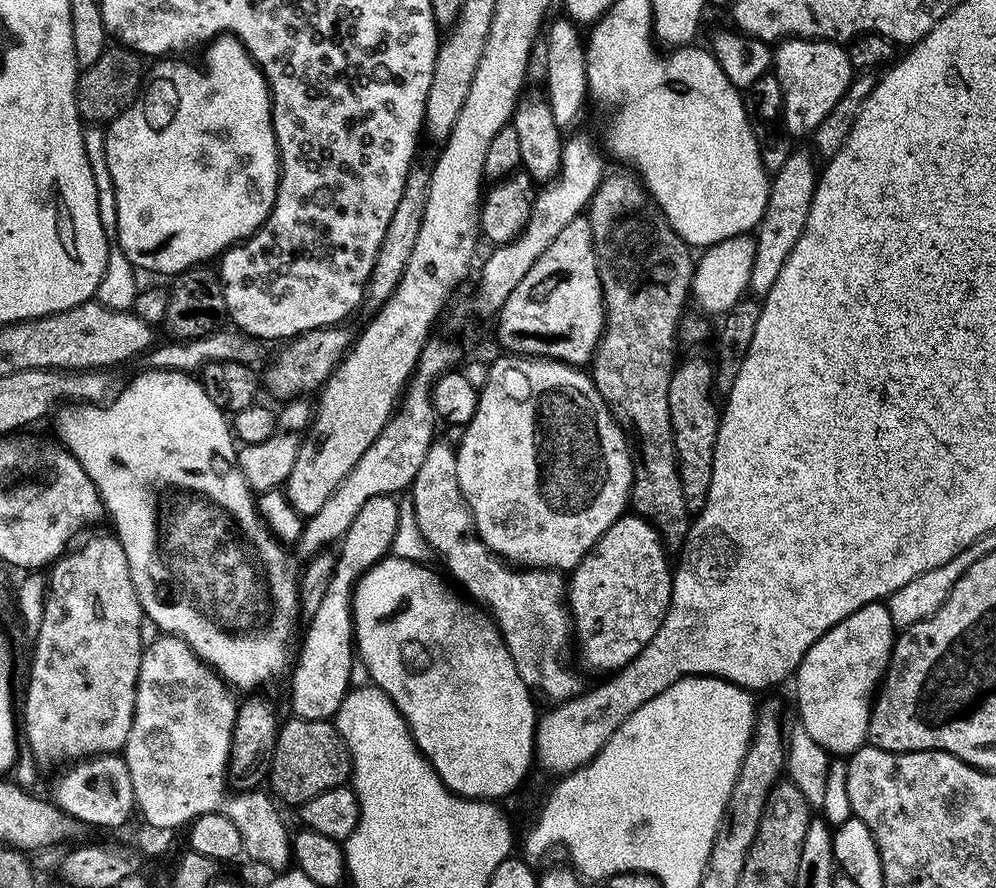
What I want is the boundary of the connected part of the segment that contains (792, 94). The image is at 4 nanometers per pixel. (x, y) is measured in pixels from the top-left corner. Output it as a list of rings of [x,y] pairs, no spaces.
[[[785,38],[774,48],[774,75],[784,99],[784,126],[787,135],[807,137],[834,110],[854,79],[847,47],[830,40]]]

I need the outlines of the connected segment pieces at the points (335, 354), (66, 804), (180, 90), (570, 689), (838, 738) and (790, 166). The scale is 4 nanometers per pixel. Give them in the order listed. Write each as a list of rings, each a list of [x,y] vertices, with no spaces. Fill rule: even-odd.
[[[333,326],[331,328],[315,328],[303,332],[300,336],[289,339],[280,352],[280,360],[276,360],[268,369],[262,372],[263,387],[269,388],[280,402],[303,397],[323,388],[328,377],[336,371],[341,360],[354,343],[354,332],[344,328],[348,326]]]
[[[101,754],[73,763],[72,768],[56,784],[54,803],[69,812],[81,825],[97,824],[100,828],[120,828],[124,824],[126,769],[123,755]]]
[[[223,35],[216,37],[207,45],[206,51],[208,53],[204,56],[204,72],[199,72],[192,64],[183,64],[183,59],[180,58],[164,58],[152,68],[152,77],[148,80],[148,85],[144,88],[144,93],[137,95],[133,99],[132,103],[128,105],[125,112],[116,117],[107,125],[104,133],[104,141],[106,142],[106,166],[110,170],[110,178],[112,179],[112,185],[114,186],[114,194],[116,195],[116,210],[114,213],[114,219],[116,219],[116,232],[114,228],[114,240],[126,254],[126,258],[132,263],[133,268],[137,270],[143,270],[145,268],[148,272],[161,272],[164,276],[172,276],[171,278],[179,277],[180,273],[187,272],[195,269],[203,260],[208,260],[211,256],[219,257],[221,254],[228,251],[237,242],[243,242],[256,231],[257,228],[261,228],[264,224],[264,219],[270,214],[270,210],[274,206],[274,198],[276,197],[276,191],[278,190],[278,182],[280,181],[280,155],[276,149],[276,135],[274,134],[274,126],[272,125],[272,93],[268,91],[268,79],[260,72],[260,67],[252,61],[252,56],[244,48],[244,43],[241,40],[237,40],[235,36]]]
[[[442,438],[437,439],[427,451],[426,460],[410,487],[410,503],[424,541],[433,553],[437,552],[444,559],[447,575],[461,589],[464,587],[473,596],[469,597],[487,609],[496,621],[518,674],[529,689],[541,688],[552,702],[579,696],[582,691],[579,674],[564,668],[560,661],[574,632],[566,603],[565,577],[560,577],[563,575],[559,571],[546,568],[509,566],[491,552],[479,536],[473,534],[472,512],[458,486],[457,474],[456,448]]]
[[[887,603],[867,604],[835,624],[825,636],[818,638],[818,642],[810,646],[800,667],[796,669],[794,681],[796,680],[796,708],[800,711],[799,723],[833,757],[847,758],[859,748],[865,747],[868,740],[868,719],[872,717],[873,697],[877,695],[878,685],[888,671],[893,643],[894,627]]]
[[[793,150],[790,158],[786,158],[786,166],[771,177],[766,210],[754,229],[754,266],[751,267],[747,289],[753,297],[768,295],[774,282],[778,282],[778,274],[782,274],[782,266],[786,266],[786,258],[790,258],[790,250],[794,250],[798,238],[802,238],[802,230],[806,230],[806,218],[810,218],[810,202],[814,198],[818,179],[817,161],[813,153],[808,152]]]

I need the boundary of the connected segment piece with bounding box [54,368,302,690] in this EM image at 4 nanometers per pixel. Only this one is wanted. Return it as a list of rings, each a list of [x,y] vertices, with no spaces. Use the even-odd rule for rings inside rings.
[[[161,368],[147,370],[141,376],[136,376],[120,393],[117,391],[107,403],[85,404],[83,402],[65,402],[55,409],[56,432],[60,435],[59,443],[75,456],[76,460],[90,474],[94,486],[100,492],[107,515],[112,516],[114,535],[120,541],[122,550],[126,554],[126,562],[130,566],[130,578],[134,582],[134,590],[144,607],[147,619],[156,623],[161,633],[179,636],[181,640],[196,652],[196,655],[229,685],[241,684],[248,690],[256,690],[259,684],[272,680],[289,671],[290,661],[294,652],[292,642],[296,627],[300,624],[300,608],[302,609],[302,588],[298,583],[298,572],[292,569],[288,561],[285,545],[281,544],[264,522],[260,515],[254,493],[242,478],[236,467],[237,445],[234,443],[234,433],[230,427],[230,420],[218,406],[210,400],[210,395],[204,385],[195,375],[186,372],[171,372]]]

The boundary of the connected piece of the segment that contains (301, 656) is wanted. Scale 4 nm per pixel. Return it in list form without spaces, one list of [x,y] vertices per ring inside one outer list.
[[[376,495],[366,501],[362,509],[354,518],[350,528],[340,540],[342,548],[338,550],[335,572],[330,578],[326,593],[319,600],[319,604],[311,611],[312,618],[302,640],[302,646],[296,654],[295,666],[291,669],[292,684],[290,686],[291,713],[308,721],[333,719],[341,708],[341,703],[348,695],[352,682],[352,668],[356,663],[355,628],[352,620],[352,590],[355,583],[369,571],[380,559],[390,551],[394,535],[397,533],[400,521],[399,501],[393,495]]]

